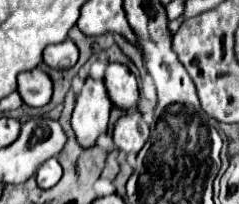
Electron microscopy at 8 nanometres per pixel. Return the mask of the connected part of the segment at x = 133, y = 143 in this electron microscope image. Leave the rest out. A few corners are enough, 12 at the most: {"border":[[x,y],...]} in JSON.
{"border":[[141,111],[123,113],[113,129],[121,153],[139,151],[147,135]]}

